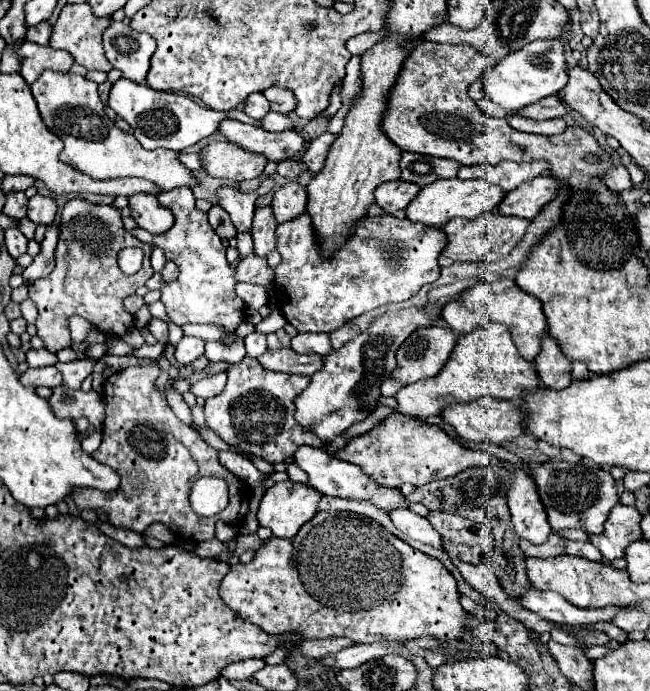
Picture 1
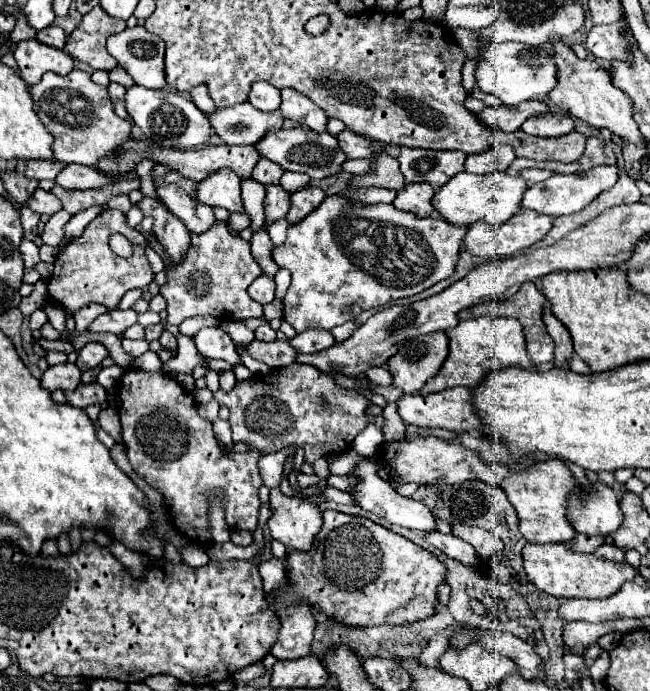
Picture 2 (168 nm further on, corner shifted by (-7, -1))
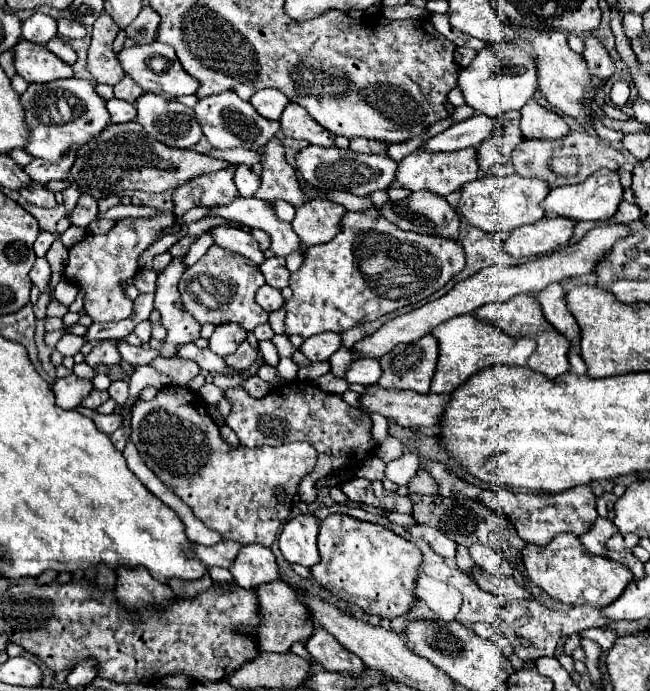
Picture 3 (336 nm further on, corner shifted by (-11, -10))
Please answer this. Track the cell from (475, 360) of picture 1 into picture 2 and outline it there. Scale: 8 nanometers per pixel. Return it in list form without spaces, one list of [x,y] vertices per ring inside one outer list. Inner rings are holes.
[[[513,317],[467,319],[467,321],[461,321],[457,327],[453,327],[447,333],[447,337],[449,337],[449,357],[445,359],[441,371],[421,387],[419,395],[431,395],[431,393],[453,389],[459,385],[475,389],[487,379],[487,375],[493,369],[505,369],[509,365],[521,367],[521,369],[533,369],[533,361],[525,351],[523,327]]]

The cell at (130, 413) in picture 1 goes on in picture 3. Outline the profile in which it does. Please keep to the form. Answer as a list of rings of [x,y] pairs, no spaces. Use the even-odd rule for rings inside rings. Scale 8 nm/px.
[[[165,386],[159,394],[145,402],[137,400],[133,406],[133,432],[131,438],[137,444],[137,450],[145,464],[151,470],[183,470],[183,474],[173,476],[171,490],[193,510],[193,514],[211,530],[219,532],[223,540],[235,540],[239,544],[261,544],[271,546],[275,534],[279,532],[283,520],[289,518],[293,500],[297,496],[301,480],[311,474],[317,462],[317,452],[307,442],[293,442],[283,446],[259,446],[259,448],[231,448],[219,432],[219,426],[211,418],[203,398],[181,386]],[[277,490],[285,494],[283,500],[277,500]]]

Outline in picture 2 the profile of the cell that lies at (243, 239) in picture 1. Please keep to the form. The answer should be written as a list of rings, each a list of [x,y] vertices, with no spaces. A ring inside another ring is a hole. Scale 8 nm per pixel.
[[[245,179],[243,181],[243,203],[245,203],[245,211],[251,219],[253,233],[263,229],[263,223],[265,223],[263,199],[265,199],[265,185],[257,183],[255,179]]]

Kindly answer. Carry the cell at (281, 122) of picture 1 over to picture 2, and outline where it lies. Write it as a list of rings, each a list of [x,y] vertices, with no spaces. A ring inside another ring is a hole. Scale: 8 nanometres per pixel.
[[[249,101],[235,107],[217,109],[215,115],[209,115],[209,119],[215,133],[227,145],[255,145],[263,137],[263,131],[283,127],[281,111],[263,113]]]

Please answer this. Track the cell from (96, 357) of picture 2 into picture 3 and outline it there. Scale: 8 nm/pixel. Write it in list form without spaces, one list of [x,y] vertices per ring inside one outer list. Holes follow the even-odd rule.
[[[103,340],[99,342],[87,356],[85,356],[85,362],[95,368],[99,364],[107,364],[107,366],[113,366],[113,364],[119,364],[121,362],[121,354],[117,350],[117,340]]]

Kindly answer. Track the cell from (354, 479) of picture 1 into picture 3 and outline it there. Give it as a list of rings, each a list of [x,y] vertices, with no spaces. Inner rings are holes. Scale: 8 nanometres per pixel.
[[[417,524],[417,526],[411,526],[407,530],[411,530],[415,538],[423,538],[435,554],[439,554],[443,558],[449,558],[449,560],[455,558],[457,544],[453,540],[449,540],[447,536],[443,536],[439,530],[431,528],[431,526],[425,526],[425,524]]]

